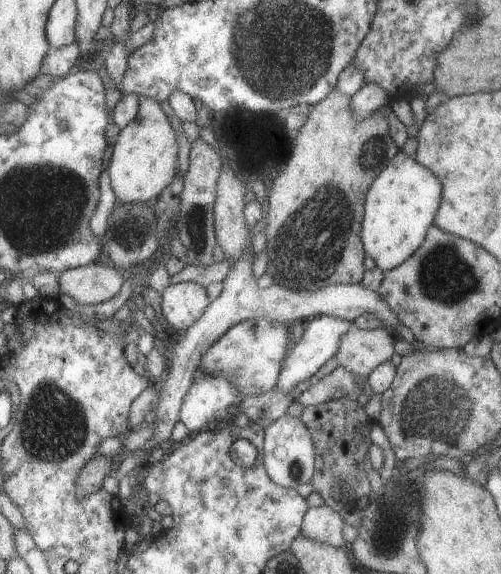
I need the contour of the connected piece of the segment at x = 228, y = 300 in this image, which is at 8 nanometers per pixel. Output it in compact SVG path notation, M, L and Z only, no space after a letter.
M247 253L243 259L235 263L229 275L221 282L218 289L219 297L212 301L205 313L187 331L182 332L173 345L173 351L168 354L167 360L170 367L169 379L161 386L161 401L157 410L158 418L151 426L154 437L161 444L168 444L173 437L173 426L179 421L179 413L184 395L193 383L193 373L203 357L203 353L215 343L217 339L236 323L248 319L271 319L288 323L292 321L309 321L319 315L335 315L341 319L353 322L360 315L375 313L383 327L397 335L397 327L401 324L399 317L391 311L391 307L383 301L377 292L363 287L361 284L333 284L323 289L307 291L307 289L289 289L282 284L273 284L271 289L261 288L253 276L253 253Z

